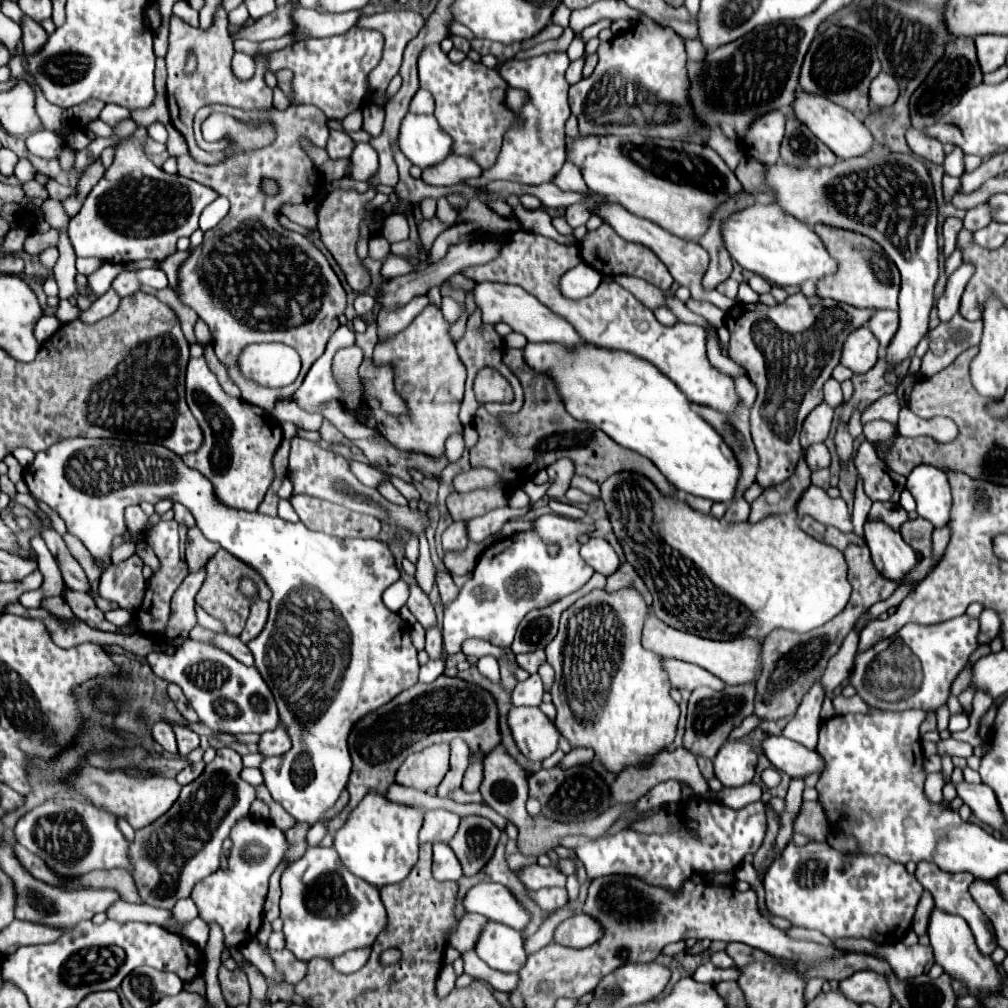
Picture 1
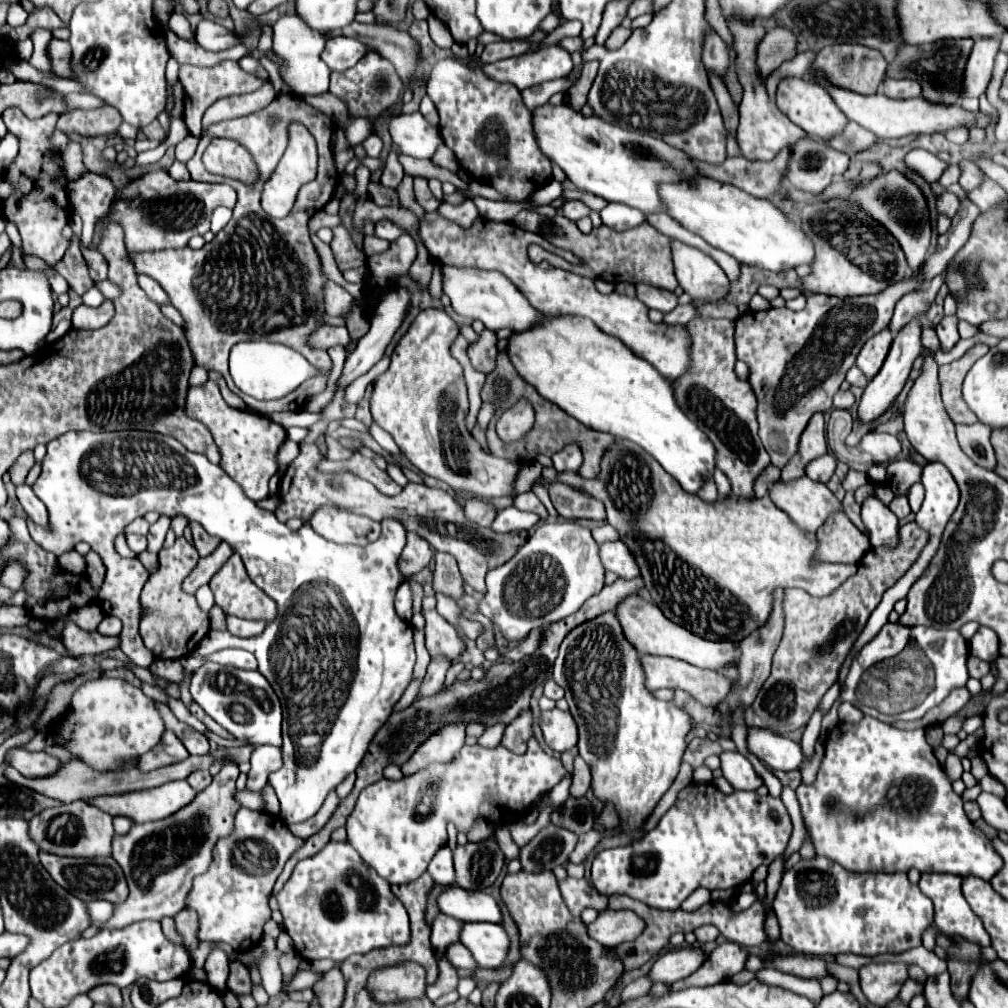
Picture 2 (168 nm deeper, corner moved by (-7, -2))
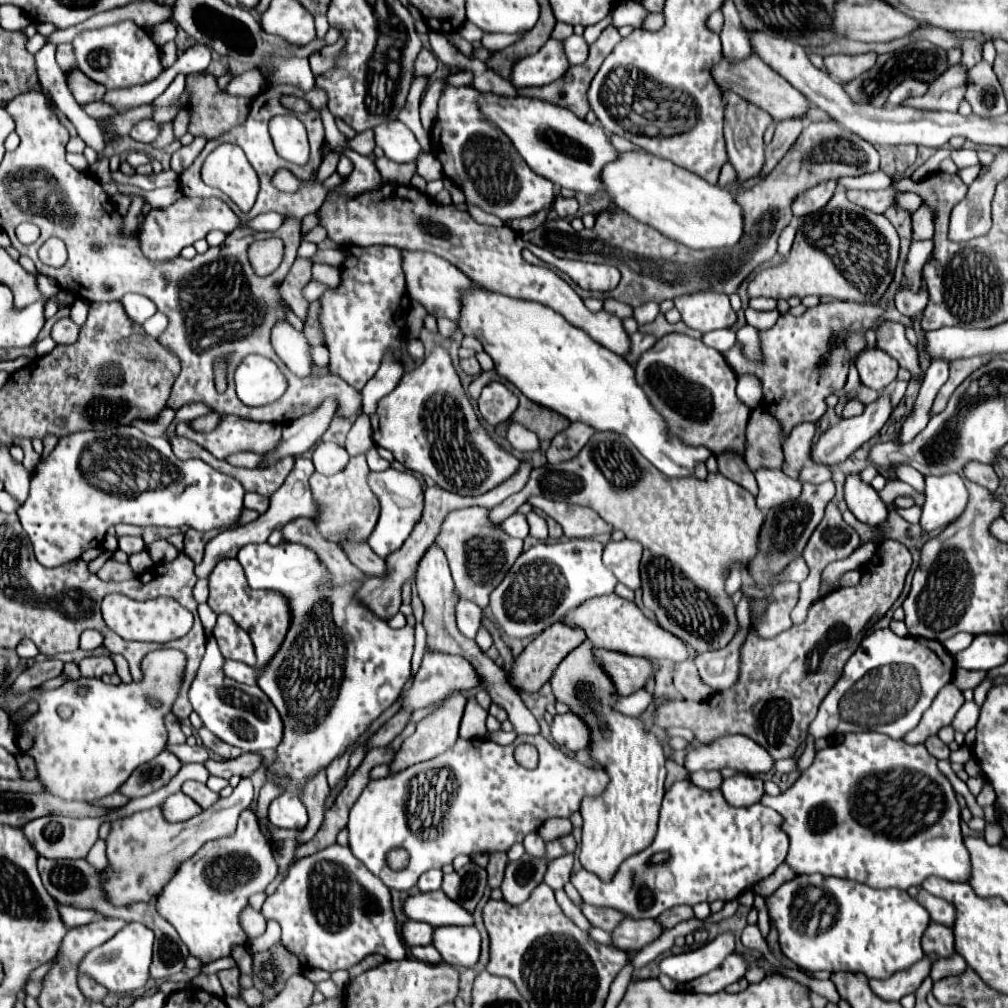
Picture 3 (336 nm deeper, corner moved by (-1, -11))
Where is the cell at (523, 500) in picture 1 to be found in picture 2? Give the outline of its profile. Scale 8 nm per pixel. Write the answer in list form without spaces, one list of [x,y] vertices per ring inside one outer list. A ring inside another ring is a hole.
[[[525,492],[525,494],[515,496],[513,506],[515,506],[515,508],[519,508],[519,510],[535,512],[535,514],[539,514],[539,516],[541,516],[541,520],[545,520],[545,518],[547,518],[547,510],[545,510],[545,506],[541,504],[541,500],[539,500],[533,492]]]

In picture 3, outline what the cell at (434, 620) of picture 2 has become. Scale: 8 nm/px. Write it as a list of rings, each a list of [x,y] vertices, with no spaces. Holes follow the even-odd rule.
[[[427,651],[421,663],[419,673],[415,675],[411,687],[407,689],[403,701],[401,701],[401,709],[407,711],[417,711],[421,707],[427,707],[431,703],[437,703],[441,699],[445,699],[445,695],[457,693],[457,691],[469,691],[475,687],[481,687],[483,681],[477,675],[475,667],[465,659],[465,657],[453,657],[453,655],[441,655],[441,653],[431,653]]]

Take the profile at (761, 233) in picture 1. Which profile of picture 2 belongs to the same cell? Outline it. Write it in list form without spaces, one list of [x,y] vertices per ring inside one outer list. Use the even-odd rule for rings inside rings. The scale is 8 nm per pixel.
[[[703,178],[703,182],[695,182],[695,186],[663,186],[659,194],[663,194],[671,218],[699,234],[711,246],[731,254],[739,264],[769,272],[785,272],[803,264],[811,266],[815,260],[815,244],[803,232],[801,224],[781,212],[771,200],[749,196],[713,178]]]

